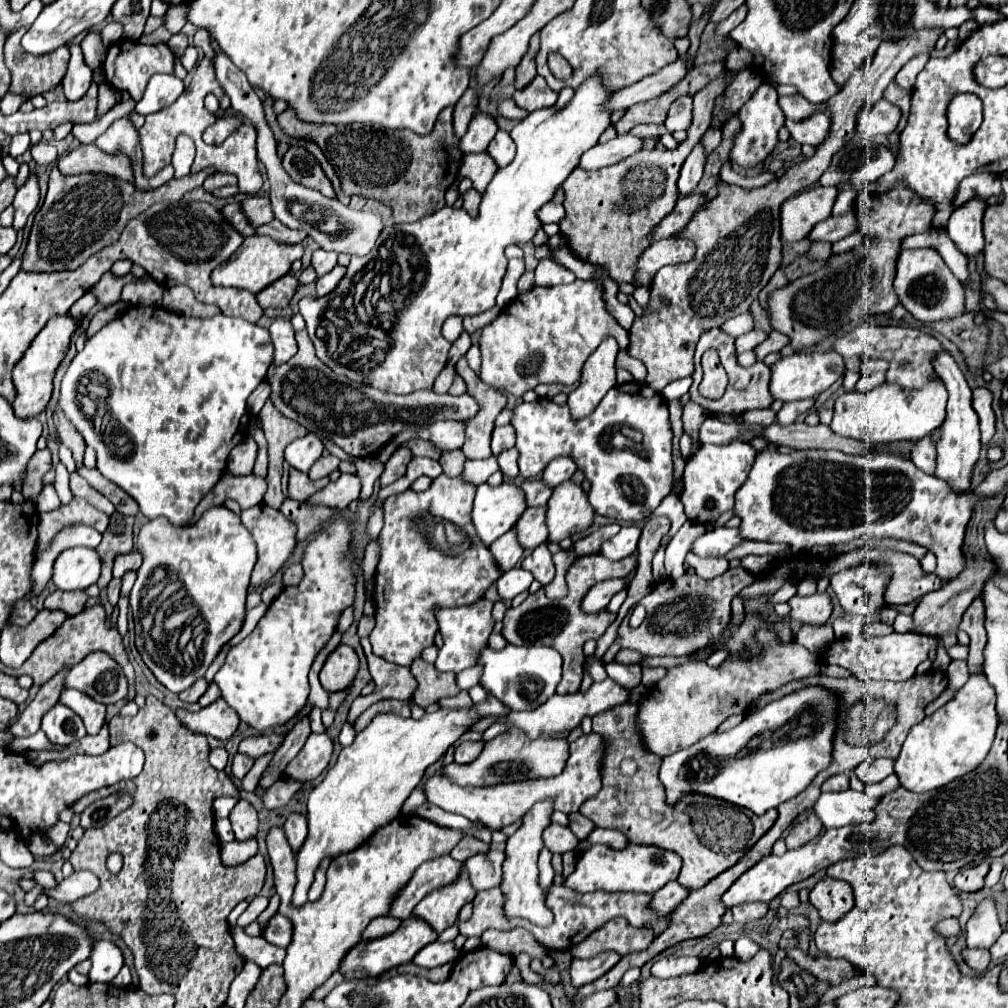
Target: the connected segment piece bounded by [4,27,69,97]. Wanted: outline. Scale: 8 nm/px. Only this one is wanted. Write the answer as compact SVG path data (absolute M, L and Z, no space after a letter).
M23 27L13 33L4 46L4 62L11 75L13 75L13 85L11 91L15 93L27 93L27 95L37 95L45 93L53 87L57 87L63 79L65 65L69 59L69 49L59 47L57 51L51 51L47 55L31 55L21 49L20 40L29 27Z

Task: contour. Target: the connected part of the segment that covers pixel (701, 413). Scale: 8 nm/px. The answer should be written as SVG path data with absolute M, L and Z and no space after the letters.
M692 401L687 402L687 405L683 407L683 426L684 431L693 439L693 452L699 450L702 446L698 440L698 428L704 422L707 417L705 409L701 409L700 405L693 403Z

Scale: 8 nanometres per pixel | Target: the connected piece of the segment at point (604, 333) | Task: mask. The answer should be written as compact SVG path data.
M597 267L597 279L575 279L569 285L555 287L533 287L527 293L521 293L517 301L513 301L501 315L483 327L479 345L481 345L481 371L479 379L503 393L511 393L521 397L525 391L535 389L539 383L563 383L573 385L579 375L583 361L595 351L595 347L605 337L615 337L619 347L627 347L629 333L615 321L615 317L607 311L605 305L605 289L603 281L609 277L607 267Z

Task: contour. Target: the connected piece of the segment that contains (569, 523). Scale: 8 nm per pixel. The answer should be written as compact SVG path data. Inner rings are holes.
M565 481L553 489L545 517L549 541L559 543L593 523L593 507L587 501L587 493L583 493L579 485Z

